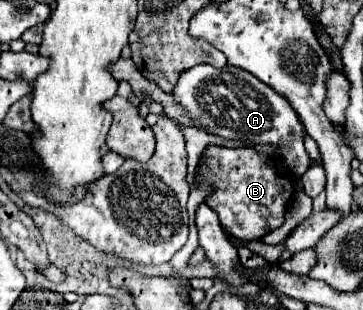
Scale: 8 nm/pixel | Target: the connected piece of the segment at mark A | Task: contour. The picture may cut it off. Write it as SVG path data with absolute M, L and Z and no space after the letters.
M194 65L180 73L178 83L170 95L172 101L182 107L192 127L208 135L240 141L244 145L274 145L280 149L288 167L296 175L306 173L308 167L304 167L304 123L280 93L264 85L248 71L230 65L226 65L224 69L214 69L212 65Z

